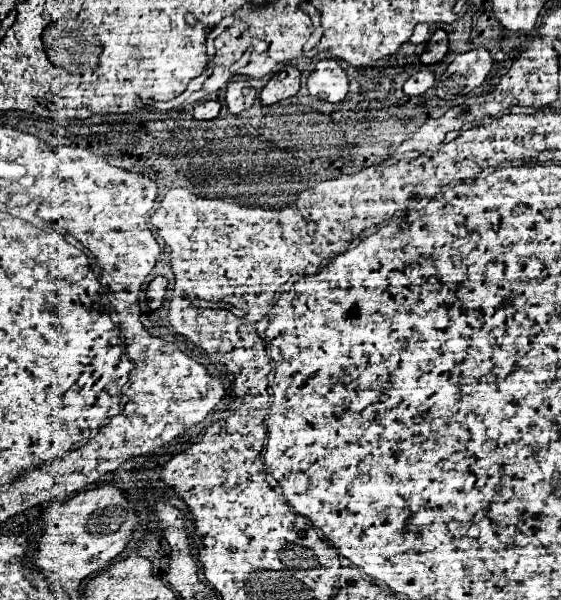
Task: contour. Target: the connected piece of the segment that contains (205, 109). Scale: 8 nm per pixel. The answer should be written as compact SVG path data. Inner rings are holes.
M207 100L207 102L199 102L195 108L193 108L193 118L195 120L211 120L211 118L217 118L221 110L221 104L217 100Z

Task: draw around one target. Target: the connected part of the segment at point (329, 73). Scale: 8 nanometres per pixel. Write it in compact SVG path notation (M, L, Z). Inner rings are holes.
M321 60L307 80L307 90L311 96L325 102L341 102L347 96L349 78L337 60Z

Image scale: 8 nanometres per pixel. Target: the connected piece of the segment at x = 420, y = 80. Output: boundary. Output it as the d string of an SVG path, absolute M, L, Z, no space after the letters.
M419 70L417 74L413 74L413 76L405 82L403 92L405 92L407 96L421 96L425 90L429 90L429 88L433 86L433 82L435 82L433 72L429 72L429 70Z

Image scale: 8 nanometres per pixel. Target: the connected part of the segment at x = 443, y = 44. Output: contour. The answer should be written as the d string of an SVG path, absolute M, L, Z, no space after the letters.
M437 30L437 32L431 36L431 40L425 44L425 50L423 50L423 54L421 54L421 62L423 62L425 66L429 66L429 64L439 64L439 62L445 58L447 52L449 52L447 34L445 34L445 30Z

